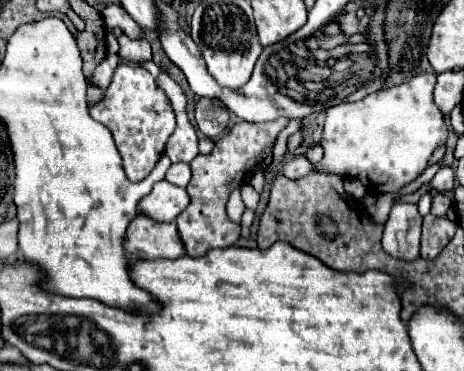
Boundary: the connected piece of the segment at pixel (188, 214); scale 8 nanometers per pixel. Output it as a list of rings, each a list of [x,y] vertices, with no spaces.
[[[279,118],[273,122],[265,122],[265,124],[235,124],[225,136],[221,136],[221,140],[215,144],[211,154],[193,158],[193,162],[191,162],[193,176],[191,176],[191,182],[187,186],[187,192],[191,196],[191,204],[175,220],[177,232],[183,240],[187,256],[197,258],[197,256],[203,256],[207,250],[227,248],[227,246],[233,246],[237,242],[241,226],[237,222],[231,222],[227,216],[225,206],[227,206],[229,194],[237,186],[247,182],[245,162],[255,158],[267,146],[273,146],[277,134],[287,124],[289,124],[287,118]]]

